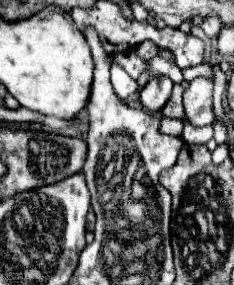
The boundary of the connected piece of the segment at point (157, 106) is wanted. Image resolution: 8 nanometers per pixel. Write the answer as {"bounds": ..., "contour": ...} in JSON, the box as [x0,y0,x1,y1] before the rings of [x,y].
{"bounds":[140,76,172,112],"contour":[[[154,76],[142,90],[140,90],[140,102],[146,110],[158,112],[168,102],[172,92],[172,80],[168,76]]]}

